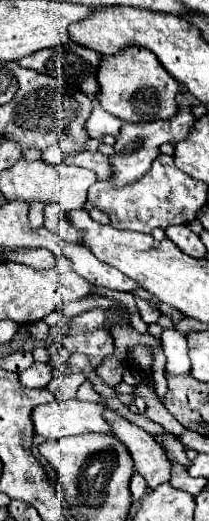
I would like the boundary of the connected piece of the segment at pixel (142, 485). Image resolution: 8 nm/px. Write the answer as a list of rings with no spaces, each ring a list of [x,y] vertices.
[[[133,473],[129,489],[131,489],[131,499],[133,499],[133,501],[141,501],[141,499],[147,495],[147,483],[145,483],[143,477],[139,477],[137,473]]]

